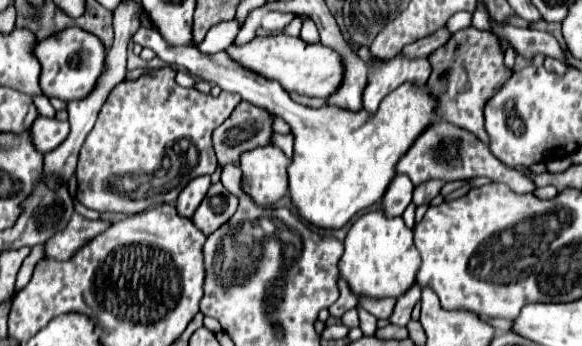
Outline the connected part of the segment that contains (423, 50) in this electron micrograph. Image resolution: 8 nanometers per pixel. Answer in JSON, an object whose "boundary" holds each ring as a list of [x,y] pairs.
{"boundary":[[[443,28],[443,30],[439,30],[439,32],[431,34],[431,36],[427,36],[427,38],[421,38],[421,40],[415,40],[413,44],[407,44],[407,46],[401,50],[401,54],[407,56],[407,58],[429,56],[429,54],[433,52],[433,48],[439,48],[439,44],[445,44],[449,36],[451,36],[451,34]]]}

